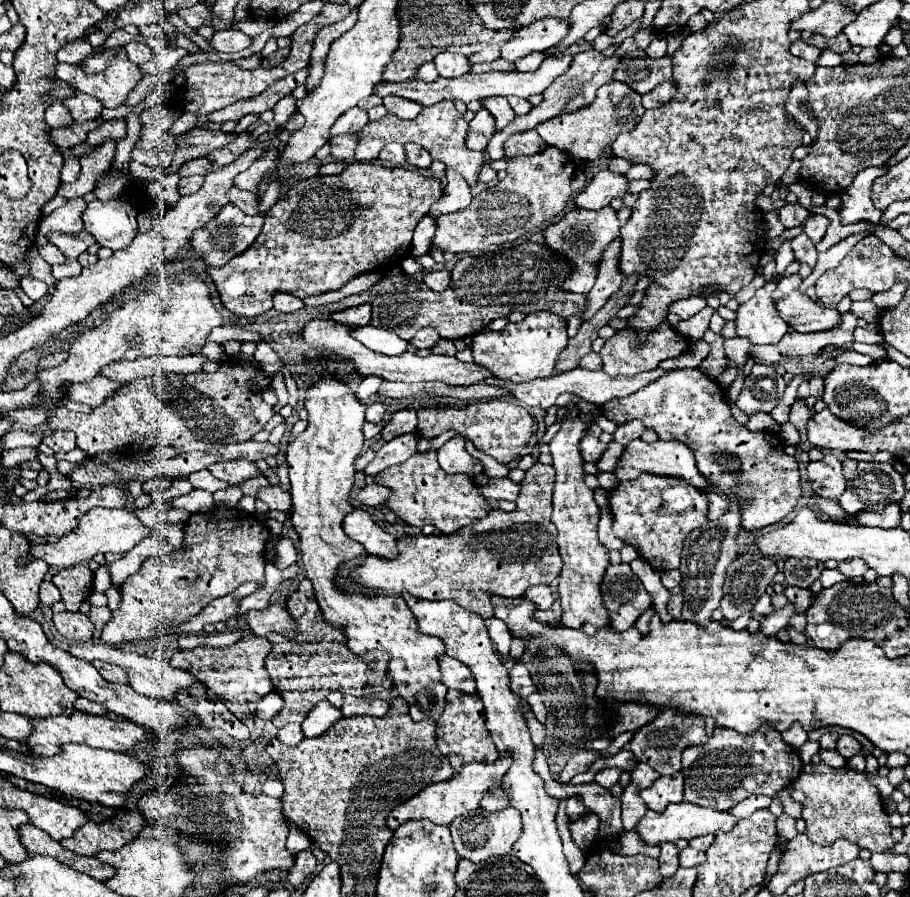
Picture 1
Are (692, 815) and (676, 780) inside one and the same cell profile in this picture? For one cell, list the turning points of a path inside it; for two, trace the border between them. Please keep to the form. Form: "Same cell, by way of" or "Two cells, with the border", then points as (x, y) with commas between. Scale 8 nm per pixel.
Two cells, with the border (648, 810), (664, 812), (664, 809), (667, 809), (667, 806), (669, 804), (683, 802)

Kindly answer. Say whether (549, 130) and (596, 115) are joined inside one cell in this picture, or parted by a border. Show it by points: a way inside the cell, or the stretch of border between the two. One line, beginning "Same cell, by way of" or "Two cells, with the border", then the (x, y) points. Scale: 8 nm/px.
Same cell, by way of (583, 124)

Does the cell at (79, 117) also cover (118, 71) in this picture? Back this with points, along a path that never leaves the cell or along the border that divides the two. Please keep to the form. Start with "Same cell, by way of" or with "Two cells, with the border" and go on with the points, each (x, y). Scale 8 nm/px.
Two cells, with the border (75, 90), (81, 91), (82, 93), (87, 93), (88, 95), (91, 95), (92, 97), (99, 99), (101, 101), (101, 104), (104, 104), (105, 108)

